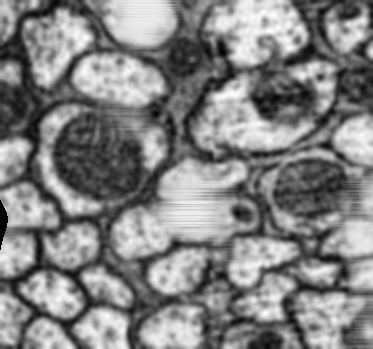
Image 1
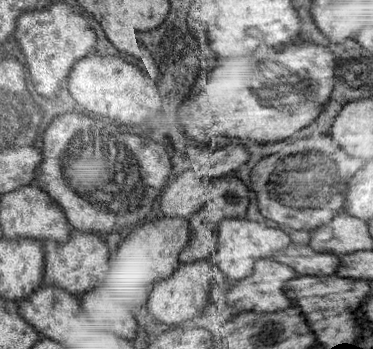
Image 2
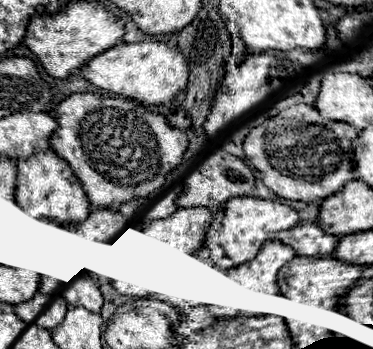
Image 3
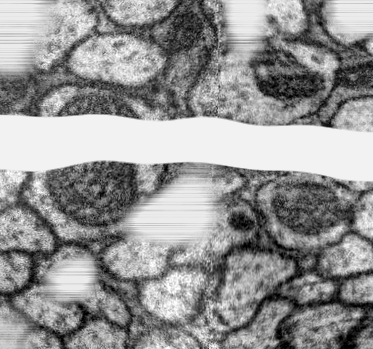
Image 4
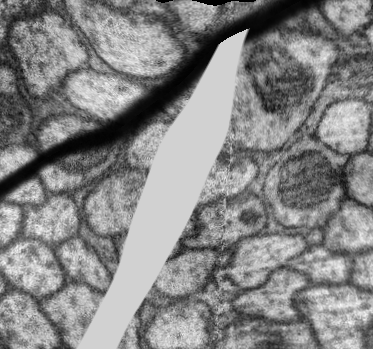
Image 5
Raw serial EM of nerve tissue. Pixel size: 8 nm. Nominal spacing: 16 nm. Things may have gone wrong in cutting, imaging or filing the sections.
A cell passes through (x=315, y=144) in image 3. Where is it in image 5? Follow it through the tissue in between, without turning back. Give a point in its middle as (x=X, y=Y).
(x=305, y=184)

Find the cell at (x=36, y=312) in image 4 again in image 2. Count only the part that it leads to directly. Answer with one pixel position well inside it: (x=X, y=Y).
(x=55, y=315)

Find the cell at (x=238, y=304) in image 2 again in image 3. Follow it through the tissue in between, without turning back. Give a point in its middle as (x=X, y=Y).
(x=260, y=279)

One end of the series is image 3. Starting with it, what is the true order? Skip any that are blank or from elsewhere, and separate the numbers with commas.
3, 4, 5, 2, 1

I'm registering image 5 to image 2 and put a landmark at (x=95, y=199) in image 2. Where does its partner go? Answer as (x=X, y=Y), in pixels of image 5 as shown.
(x=67, y=162)

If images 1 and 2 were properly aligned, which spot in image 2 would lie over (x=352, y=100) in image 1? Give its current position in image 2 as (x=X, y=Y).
(x=351, y=86)

